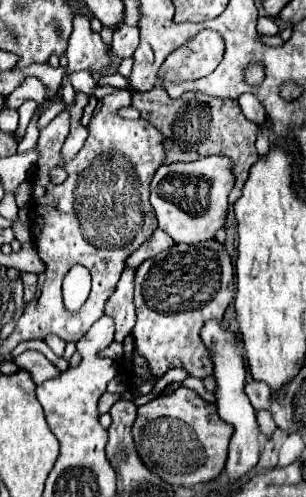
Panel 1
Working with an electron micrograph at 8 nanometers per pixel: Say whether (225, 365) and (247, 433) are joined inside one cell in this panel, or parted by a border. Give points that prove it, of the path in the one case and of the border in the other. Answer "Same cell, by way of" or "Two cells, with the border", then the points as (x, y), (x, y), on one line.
Same cell, by way of (227, 399)

